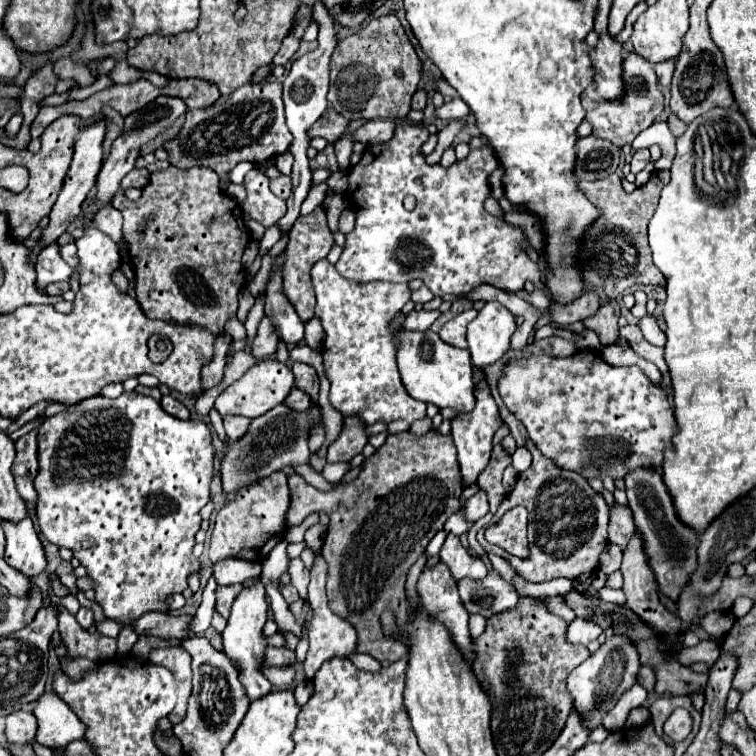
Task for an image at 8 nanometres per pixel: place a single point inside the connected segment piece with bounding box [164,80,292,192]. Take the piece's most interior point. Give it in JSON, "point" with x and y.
{"point":[249,126]}

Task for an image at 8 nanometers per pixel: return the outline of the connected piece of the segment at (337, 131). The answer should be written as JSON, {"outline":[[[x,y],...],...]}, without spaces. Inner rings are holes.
{"outline":[[[328,108],[326,114],[311,126],[308,136],[310,140],[314,137],[322,137],[326,138],[330,144],[336,144],[344,136],[348,126],[350,126],[348,118],[340,116],[336,110]]]}

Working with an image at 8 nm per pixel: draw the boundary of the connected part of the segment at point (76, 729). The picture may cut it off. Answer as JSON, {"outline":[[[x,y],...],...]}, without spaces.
{"outline":[[[44,692],[34,704],[34,716],[40,724],[40,734],[36,740],[48,748],[64,748],[68,742],[80,740],[86,726],[70,710],[70,706],[60,700],[54,692]]]}

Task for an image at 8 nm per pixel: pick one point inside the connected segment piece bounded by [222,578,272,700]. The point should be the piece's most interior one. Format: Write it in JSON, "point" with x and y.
{"point":[243,641]}

